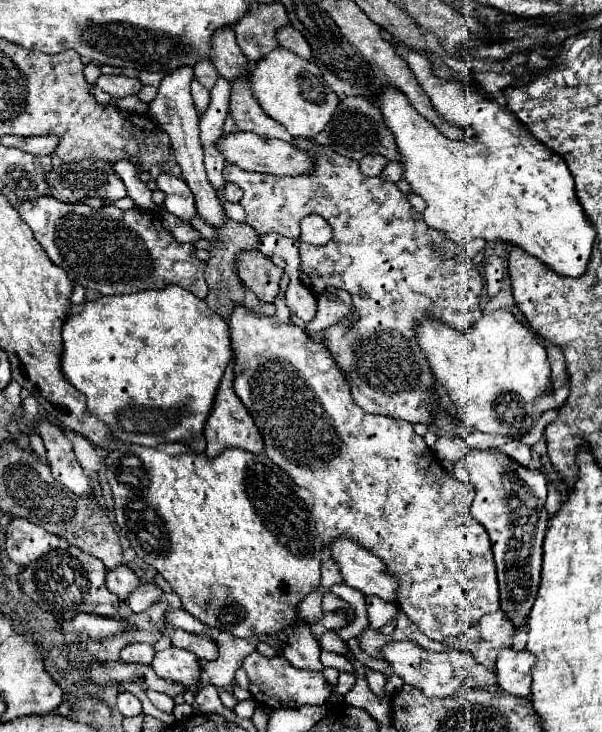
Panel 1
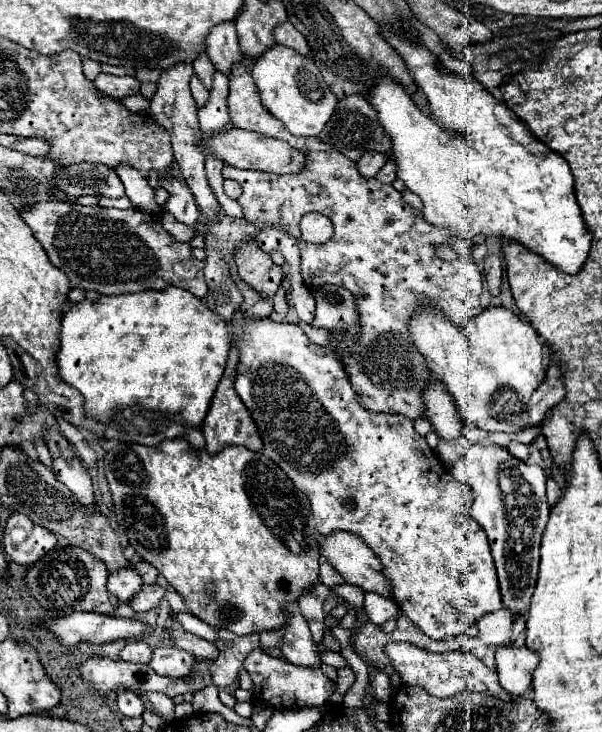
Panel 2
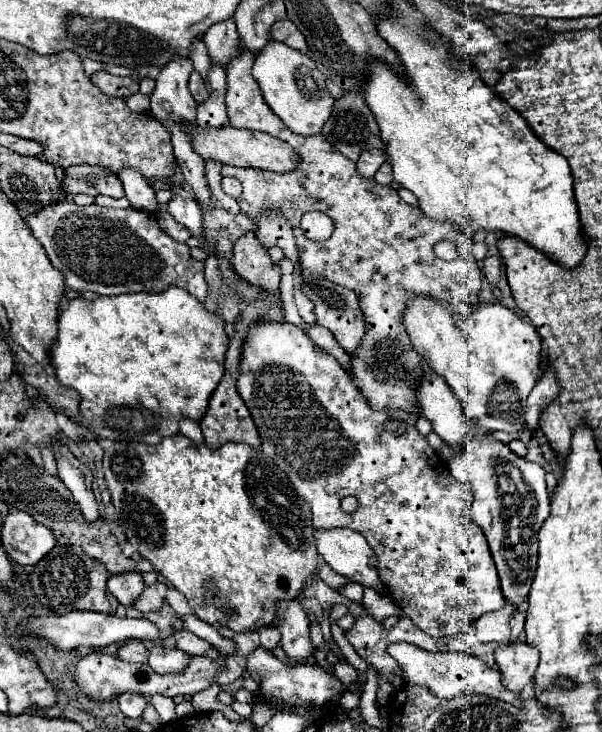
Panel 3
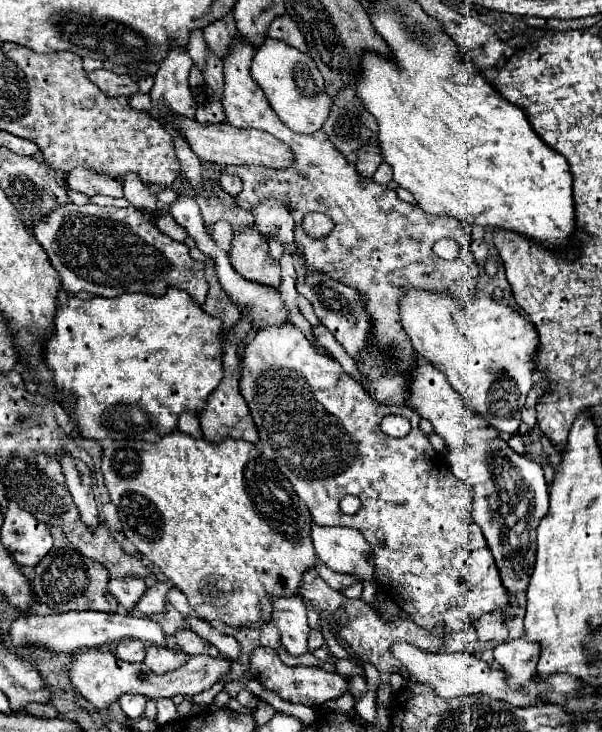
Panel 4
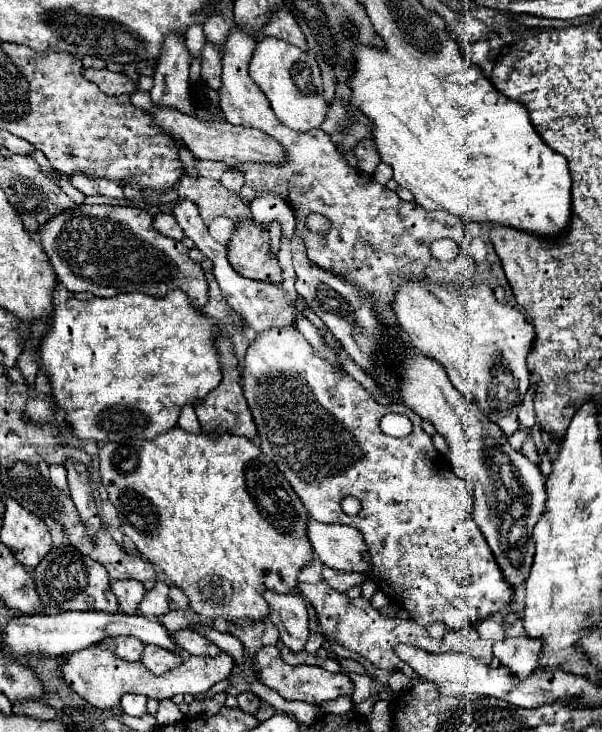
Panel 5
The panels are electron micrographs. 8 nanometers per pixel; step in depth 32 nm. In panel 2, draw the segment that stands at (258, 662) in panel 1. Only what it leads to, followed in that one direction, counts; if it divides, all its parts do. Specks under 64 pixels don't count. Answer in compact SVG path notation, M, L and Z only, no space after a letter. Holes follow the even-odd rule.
M260 648L250 652L244 660L244 668L254 682L254 696L272 706L272 708L304 708L304 706L322 706L334 694L336 684L328 680L320 668L298 668L284 658L272 658L264 654Z

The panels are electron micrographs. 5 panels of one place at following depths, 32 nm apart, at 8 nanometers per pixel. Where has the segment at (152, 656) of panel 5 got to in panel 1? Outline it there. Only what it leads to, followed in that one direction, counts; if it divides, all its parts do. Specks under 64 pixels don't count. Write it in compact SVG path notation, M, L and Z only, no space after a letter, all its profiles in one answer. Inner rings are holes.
M168 646L166 650L156 652L152 660L152 668L160 678L178 682L180 686L192 692L198 690L198 684L202 678L202 666L198 658L188 650Z

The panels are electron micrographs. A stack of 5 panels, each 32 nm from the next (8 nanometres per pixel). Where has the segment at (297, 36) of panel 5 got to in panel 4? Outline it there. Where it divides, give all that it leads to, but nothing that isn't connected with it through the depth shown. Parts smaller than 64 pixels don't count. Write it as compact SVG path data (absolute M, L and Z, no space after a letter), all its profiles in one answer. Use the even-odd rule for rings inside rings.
M282 16L282 20L274 20L274 24L270 24L268 36L274 40L282 40L288 46L294 46L294 48L306 52L306 42L304 42L302 32L294 24L294 20L290 20L288 16Z

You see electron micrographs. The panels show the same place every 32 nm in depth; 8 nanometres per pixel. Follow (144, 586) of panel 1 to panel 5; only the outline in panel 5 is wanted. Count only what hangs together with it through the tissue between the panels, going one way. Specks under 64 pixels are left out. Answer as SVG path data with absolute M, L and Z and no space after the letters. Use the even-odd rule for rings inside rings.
M156 582L156 586L152 590L146 592L144 600L138 604L138 610L144 614L144 616L150 616L150 618L158 618L162 614L168 612L168 584L164 582Z

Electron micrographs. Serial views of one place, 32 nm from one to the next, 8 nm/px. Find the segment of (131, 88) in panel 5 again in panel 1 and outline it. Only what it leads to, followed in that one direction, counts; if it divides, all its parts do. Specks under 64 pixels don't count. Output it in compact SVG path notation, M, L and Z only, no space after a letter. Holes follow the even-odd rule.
M108 74L108 76L100 76L96 80L96 86L104 92L108 92L114 98L122 98L122 96L132 96L138 94L142 88L142 82L138 78L128 78L124 74L116 76L116 74Z

